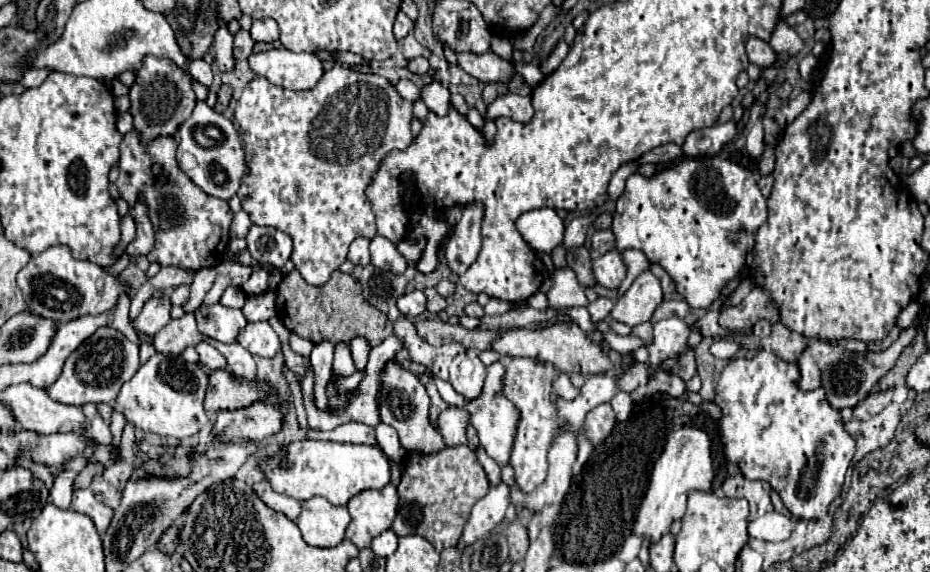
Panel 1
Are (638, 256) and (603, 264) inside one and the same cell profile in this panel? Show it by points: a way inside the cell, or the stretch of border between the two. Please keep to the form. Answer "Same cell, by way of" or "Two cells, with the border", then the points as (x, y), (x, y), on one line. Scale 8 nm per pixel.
Two cells, with the border (618, 290), (618, 287), (620, 287), (622, 281), (626, 278), (627, 271), (622, 259), (621, 252)

